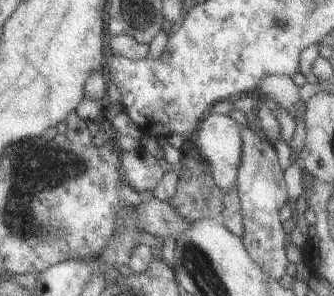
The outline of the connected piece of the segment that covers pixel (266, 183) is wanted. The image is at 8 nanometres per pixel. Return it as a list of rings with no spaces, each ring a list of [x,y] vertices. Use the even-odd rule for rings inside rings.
[[[242,125],[242,157],[236,178],[236,193],[240,200],[244,244],[249,258],[260,266],[267,278],[280,280],[289,264],[286,257],[285,238],[280,221],[280,210],[287,203],[284,171],[278,160],[273,143],[260,139],[247,125]]]

